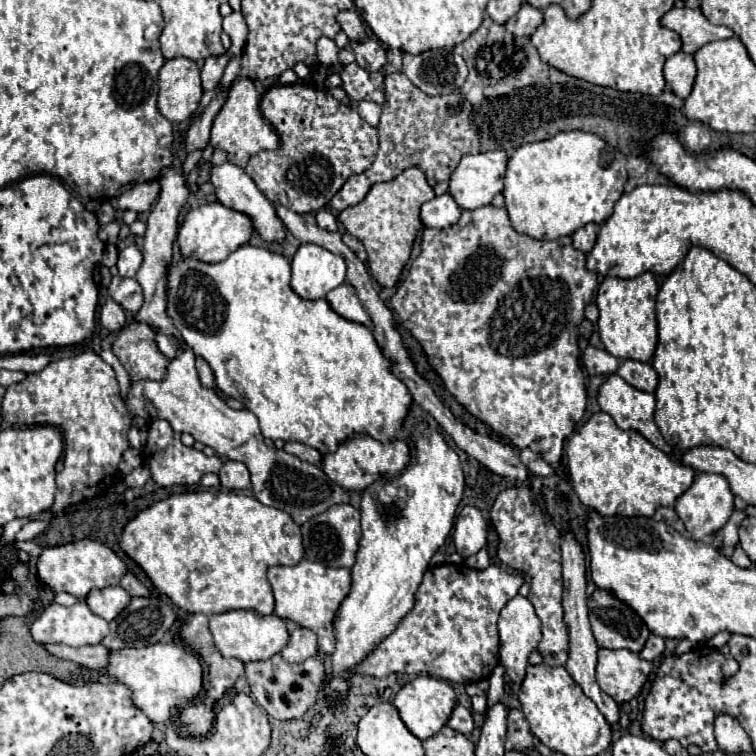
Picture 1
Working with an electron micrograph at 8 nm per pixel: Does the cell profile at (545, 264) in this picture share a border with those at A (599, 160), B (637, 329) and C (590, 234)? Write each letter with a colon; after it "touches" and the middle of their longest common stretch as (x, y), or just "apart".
A: touches (527, 234)
B: touches (595, 292)
C: touches (577, 247)

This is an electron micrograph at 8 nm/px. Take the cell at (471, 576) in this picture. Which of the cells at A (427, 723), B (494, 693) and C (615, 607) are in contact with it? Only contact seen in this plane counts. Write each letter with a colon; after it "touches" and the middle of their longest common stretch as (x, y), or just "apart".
A: touches (438, 677)
B: touches (493, 670)
C: apart

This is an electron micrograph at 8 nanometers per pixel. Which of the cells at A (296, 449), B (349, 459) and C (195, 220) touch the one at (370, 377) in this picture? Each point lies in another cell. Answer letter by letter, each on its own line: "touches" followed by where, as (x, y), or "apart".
A: touches (308, 446)
B: touches (356, 435)
C: touches (214, 262)

